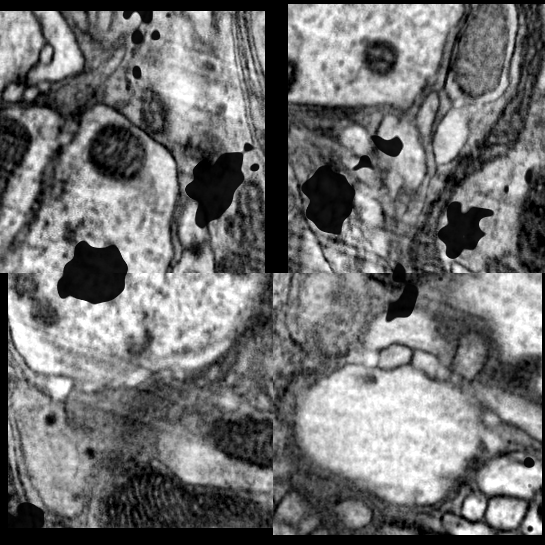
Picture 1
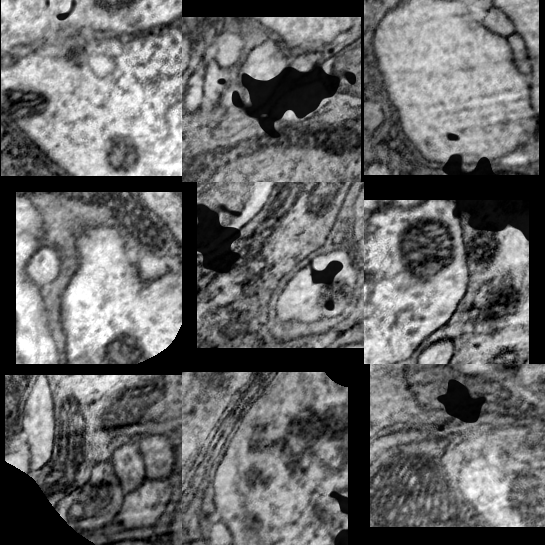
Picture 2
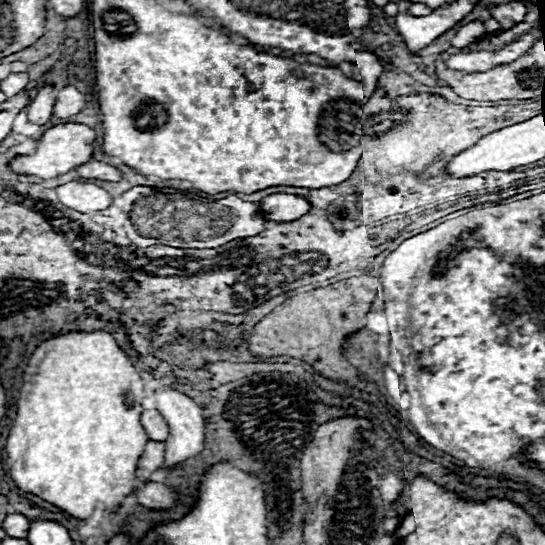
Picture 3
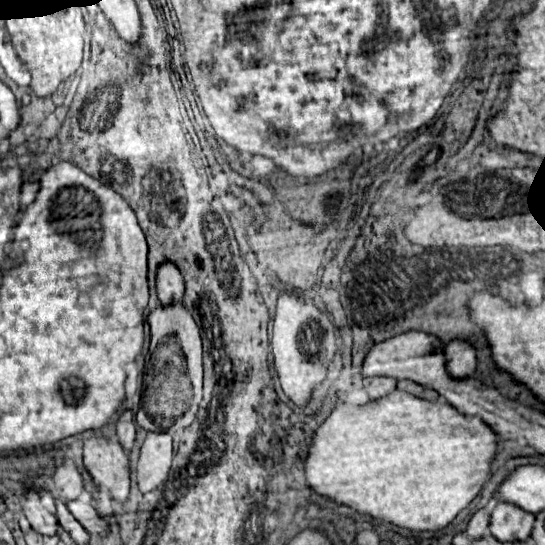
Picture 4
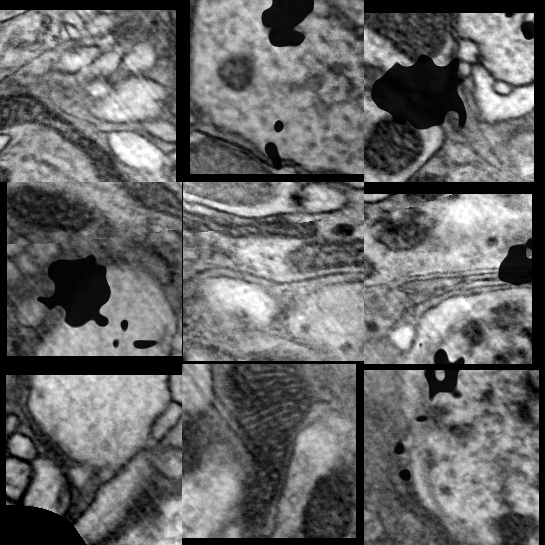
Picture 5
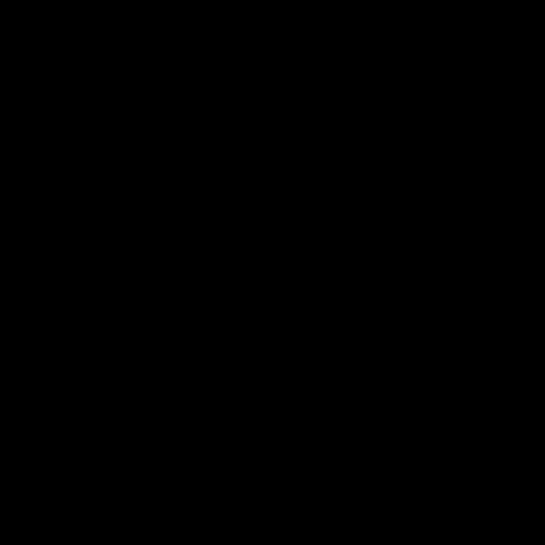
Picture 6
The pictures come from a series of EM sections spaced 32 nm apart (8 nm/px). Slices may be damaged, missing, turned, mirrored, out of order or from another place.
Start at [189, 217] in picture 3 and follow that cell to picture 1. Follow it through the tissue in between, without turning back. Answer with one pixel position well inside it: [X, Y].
[480, 66]

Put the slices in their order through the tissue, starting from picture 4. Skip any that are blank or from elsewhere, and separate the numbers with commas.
4, 2, 5, 1, 3

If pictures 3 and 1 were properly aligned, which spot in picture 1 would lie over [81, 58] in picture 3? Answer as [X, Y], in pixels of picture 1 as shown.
[312, 120]

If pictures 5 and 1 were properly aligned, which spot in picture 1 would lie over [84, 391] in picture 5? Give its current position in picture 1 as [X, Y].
[412, 449]

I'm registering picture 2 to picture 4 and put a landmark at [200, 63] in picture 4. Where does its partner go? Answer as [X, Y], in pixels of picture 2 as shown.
[257, 418]

